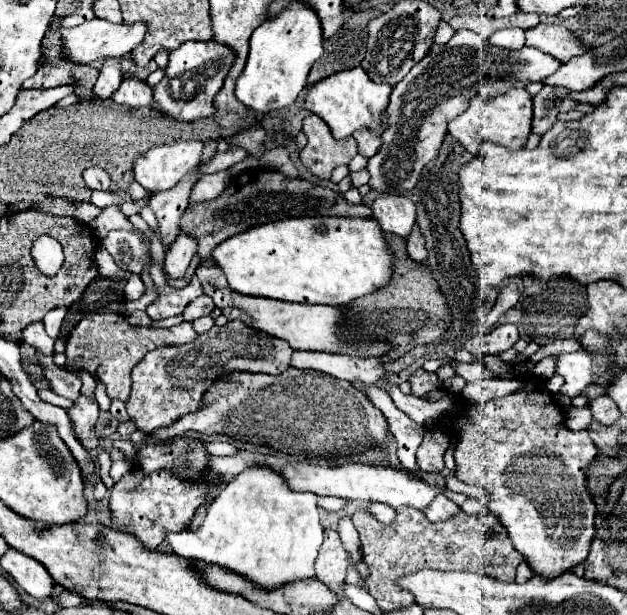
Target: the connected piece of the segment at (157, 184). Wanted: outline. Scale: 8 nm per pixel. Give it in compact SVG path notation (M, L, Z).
M198 140L150 148L150 152L134 160L134 180L152 194L168 190L200 162L202 148L204 144Z

